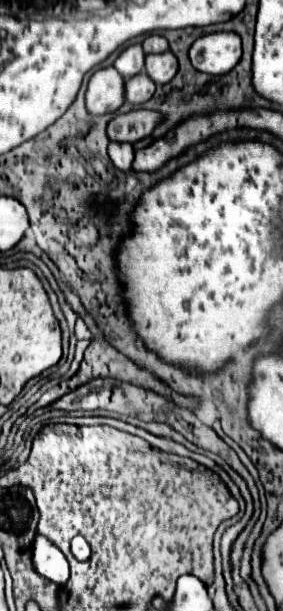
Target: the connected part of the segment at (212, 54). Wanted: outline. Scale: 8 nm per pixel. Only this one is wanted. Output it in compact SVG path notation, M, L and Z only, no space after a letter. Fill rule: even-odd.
M214 32L198 38L190 46L190 62L198 72L220 76L230 72L240 60L242 44L234 32Z

